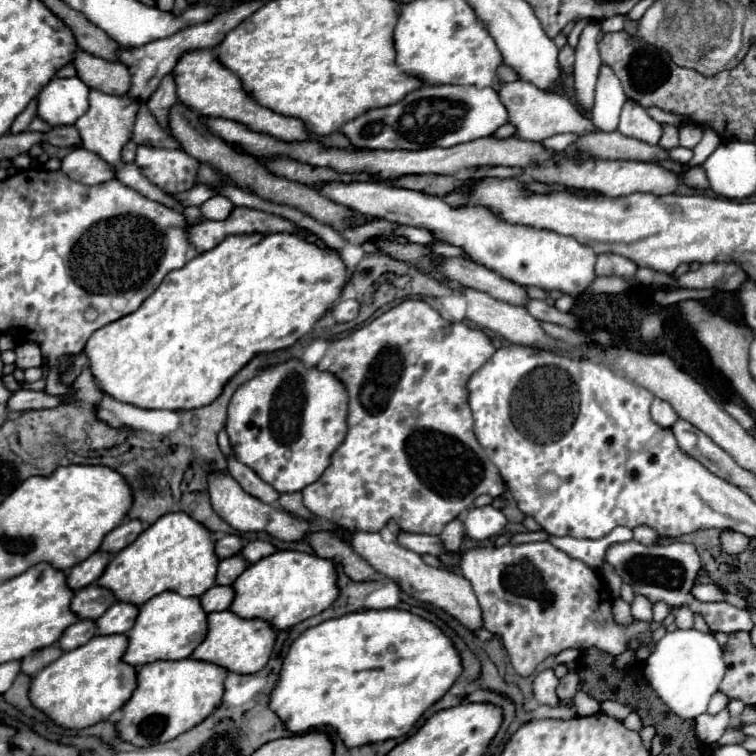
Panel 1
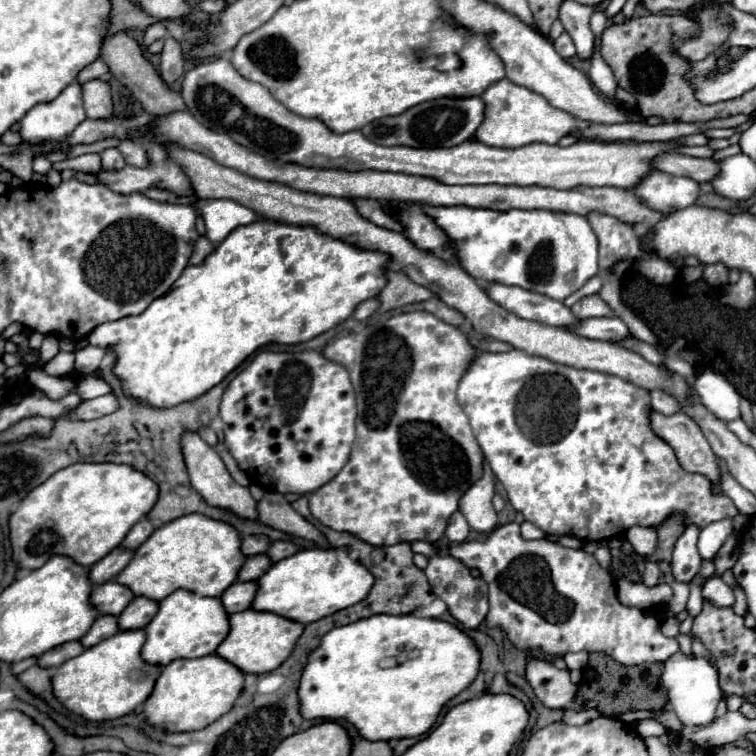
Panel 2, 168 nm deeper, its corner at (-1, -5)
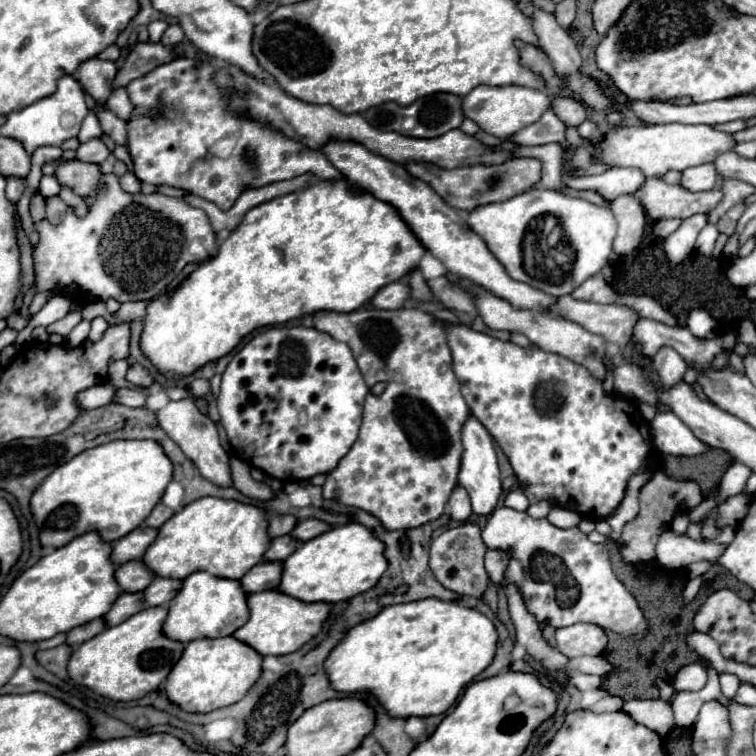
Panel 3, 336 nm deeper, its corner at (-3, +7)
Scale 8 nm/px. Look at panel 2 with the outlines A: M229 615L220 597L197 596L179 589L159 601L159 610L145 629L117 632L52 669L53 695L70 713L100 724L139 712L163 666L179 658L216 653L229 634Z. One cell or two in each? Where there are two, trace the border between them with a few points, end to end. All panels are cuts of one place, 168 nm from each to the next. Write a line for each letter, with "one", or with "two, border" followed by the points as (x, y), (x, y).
A: two, border (144, 629), (145, 638), (140, 649), (140, 655), (150, 663), (162, 666)

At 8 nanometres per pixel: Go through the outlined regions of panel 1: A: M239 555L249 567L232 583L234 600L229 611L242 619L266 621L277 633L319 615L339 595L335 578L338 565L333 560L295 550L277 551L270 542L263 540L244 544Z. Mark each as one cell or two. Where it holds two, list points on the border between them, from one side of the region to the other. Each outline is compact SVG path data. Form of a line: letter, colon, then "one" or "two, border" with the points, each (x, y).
A: two, border (276, 551), (262, 558), (249, 564)

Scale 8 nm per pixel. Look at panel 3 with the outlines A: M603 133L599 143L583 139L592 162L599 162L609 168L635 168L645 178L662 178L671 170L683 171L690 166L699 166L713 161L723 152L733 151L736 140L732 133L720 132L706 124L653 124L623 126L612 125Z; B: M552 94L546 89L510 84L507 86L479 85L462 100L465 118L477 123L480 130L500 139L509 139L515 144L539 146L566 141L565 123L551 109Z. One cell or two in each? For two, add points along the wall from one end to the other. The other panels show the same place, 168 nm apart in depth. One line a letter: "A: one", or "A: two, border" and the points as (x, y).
A: one
B: two, border (549, 109), (533, 123), (516, 131), (507, 138)

